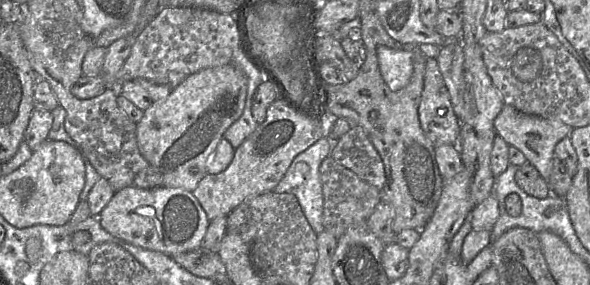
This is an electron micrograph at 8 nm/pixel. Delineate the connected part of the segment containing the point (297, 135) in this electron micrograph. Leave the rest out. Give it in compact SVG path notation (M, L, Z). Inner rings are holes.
M280 99L267 109L265 121L235 150L229 166L218 174L206 174L193 190L194 197L211 221L229 213L245 199L274 192L294 158L323 137L323 119L296 113Z

